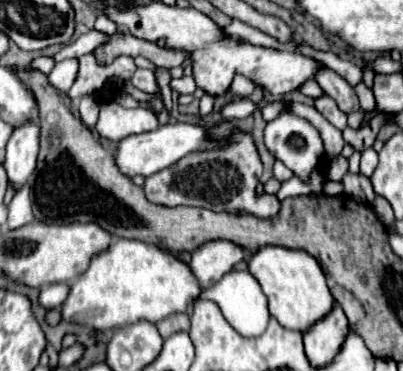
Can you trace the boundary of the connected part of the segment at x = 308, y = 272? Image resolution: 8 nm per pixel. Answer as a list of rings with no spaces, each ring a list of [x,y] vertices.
[[[264,245],[258,251],[250,253],[248,271],[254,275],[264,295],[268,297],[270,315],[286,329],[306,331],[314,321],[322,319],[334,305],[318,261],[306,251],[288,249],[280,245]]]

